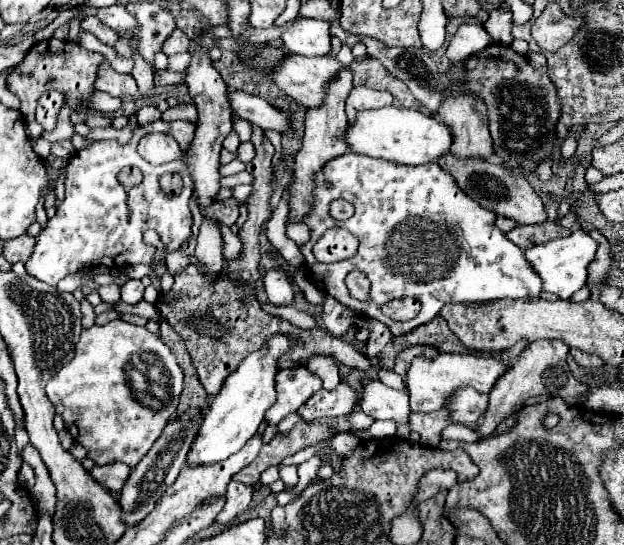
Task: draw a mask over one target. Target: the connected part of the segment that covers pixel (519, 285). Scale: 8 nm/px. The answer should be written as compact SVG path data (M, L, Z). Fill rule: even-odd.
M345 153L331 159L317 173L317 179L315 207L305 219L311 229L311 241L301 247L311 279L345 307L385 323L393 335L403 335L429 323L447 303L541 297L543 281L531 271L523 249L495 227L495 213L467 197L437 163L407 167ZM333 199L345 199L355 207L355 215L343 221L343 227L359 239L359 253L339 263L319 263L311 251L313 245L327 229L341 227L341 221L329 215ZM351 271L361 271L371 281L369 301L351 297L345 285L345 277ZM403 297L415 297L421 303L417 317L393 321L383 315L381 307L385 303Z

